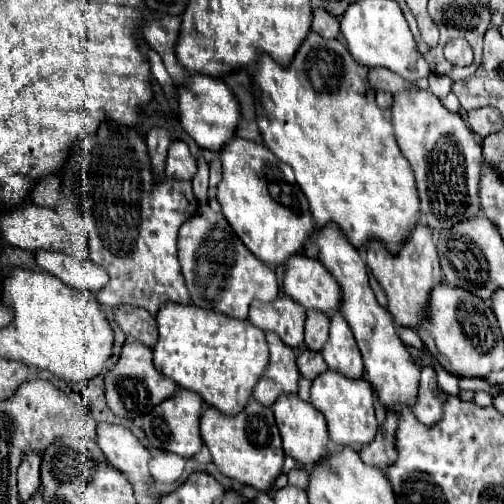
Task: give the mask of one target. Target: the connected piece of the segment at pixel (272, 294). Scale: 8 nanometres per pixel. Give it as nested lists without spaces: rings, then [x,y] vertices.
[[[202,208],[196,216],[182,224],[178,234],[178,260],[190,292],[192,304],[200,308],[214,308],[232,318],[244,320],[248,316],[248,306],[252,300],[270,302],[278,296],[278,280],[274,270],[256,260],[242,240],[232,232],[230,224],[220,212]]]

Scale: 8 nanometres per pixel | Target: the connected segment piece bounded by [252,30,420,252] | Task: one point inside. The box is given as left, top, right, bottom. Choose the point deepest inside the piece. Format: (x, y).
(318, 114)

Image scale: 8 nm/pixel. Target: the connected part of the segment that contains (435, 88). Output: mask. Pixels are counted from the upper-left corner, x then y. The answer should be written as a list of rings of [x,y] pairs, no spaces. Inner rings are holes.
[[[430,74],[428,80],[430,80],[430,90],[432,90],[436,96],[440,96],[440,98],[444,98],[444,96],[447,96],[448,92],[452,90],[452,80],[448,80],[448,76]]]

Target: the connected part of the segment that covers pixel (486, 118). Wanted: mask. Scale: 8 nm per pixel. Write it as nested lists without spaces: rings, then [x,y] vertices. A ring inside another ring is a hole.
[[[478,108],[478,110],[470,110],[468,112],[468,124],[472,128],[474,134],[478,134],[480,138],[498,132],[502,128],[500,124],[492,124],[492,108]]]

